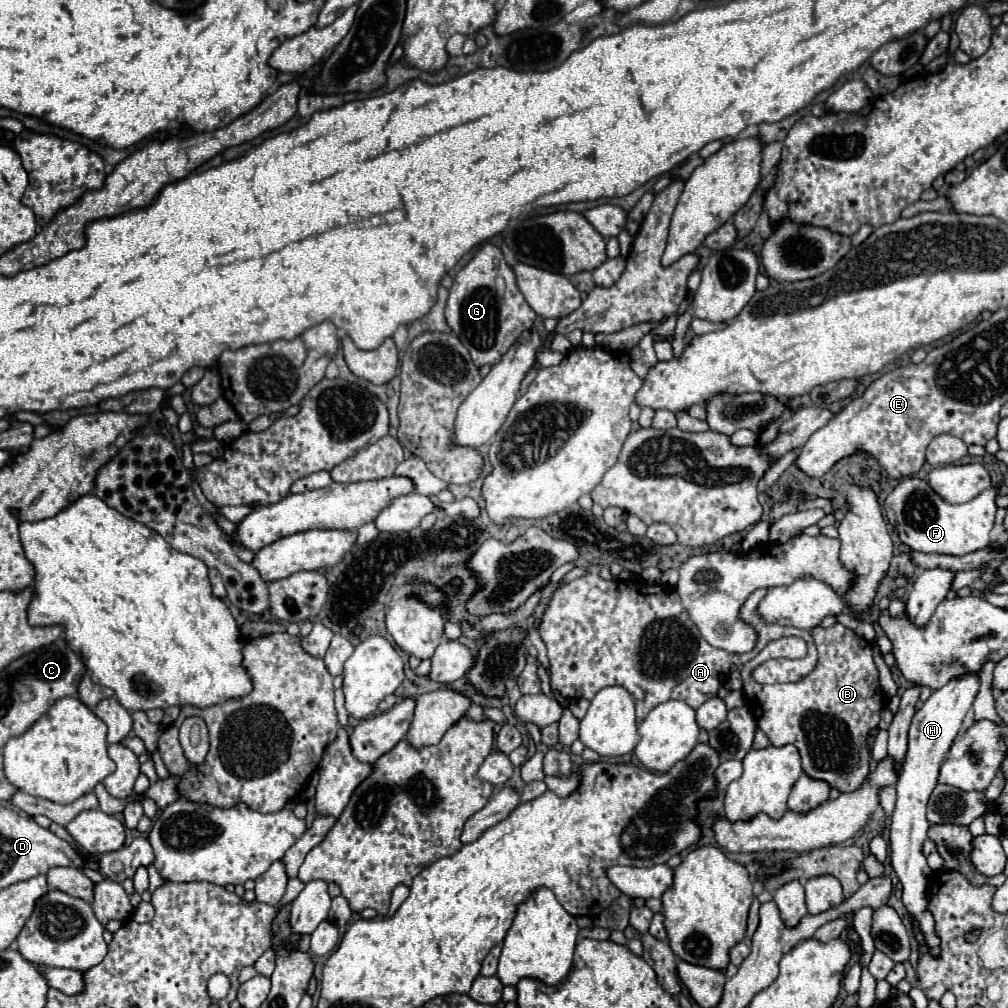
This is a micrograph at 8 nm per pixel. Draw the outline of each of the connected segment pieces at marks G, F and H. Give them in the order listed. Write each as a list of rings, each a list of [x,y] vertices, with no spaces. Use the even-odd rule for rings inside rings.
[[[483,244],[475,256],[463,266],[449,290],[449,300],[445,308],[447,324],[453,334],[459,336],[463,346],[471,352],[477,366],[495,364],[501,360],[503,352],[521,336],[523,330],[533,326],[537,314],[525,302],[523,294],[515,284],[515,274],[503,260],[503,252],[495,244]]]
[[[911,476],[911,478],[903,478],[893,488],[883,508],[885,508],[887,520],[895,526],[901,542],[909,546],[913,552],[965,556],[985,548],[991,542],[989,532],[995,522],[997,494],[999,490],[991,486],[965,504],[949,504],[937,492],[933,492],[927,480]]]
[[[967,674],[961,678],[951,680],[943,688],[935,690],[929,700],[919,708],[911,720],[909,728],[909,746],[903,760],[903,768],[899,780],[895,782],[897,788],[897,806],[891,816],[891,866],[903,884],[903,904],[913,918],[919,920],[919,926],[925,934],[925,940],[931,952],[939,954],[939,938],[935,936],[933,916],[927,912],[929,888],[931,888],[931,868],[927,864],[927,856],[923,854],[923,842],[927,840],[929,820],[927,820],[927,802],[937,786],[941,764],[963,724],[967,710],[971,708],[979,690],[979,678],[975,674]]]

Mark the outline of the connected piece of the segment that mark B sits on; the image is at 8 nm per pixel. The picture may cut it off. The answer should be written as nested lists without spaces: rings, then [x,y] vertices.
[[[835,624],[831,628],[817,626],[813,628],[813,638],[819,652],[819,662],[807,678],[795,684],[759,684],[751,676],[751,672],[757,668],[757,662],[751,660],[741,668],[743,692],[745,698],[749,698],[749,708],[757,720],[757,726],[767,734],[773,746],[793,744],[801,754],[803,772],[809,778],[823,780],[841,794],[849,794],[859,790],[871,772],[871,748],[867,746],[867,738],[871,730],[879,726],[879,716],[887,706],[887,698],[879,686],[879,672],[873,664],[871,644],[865,638],[859,638],[843,624]]]

